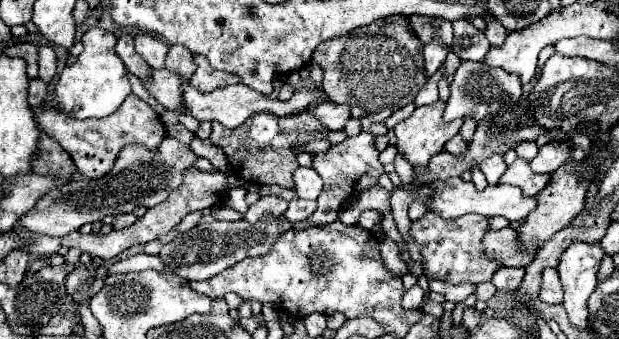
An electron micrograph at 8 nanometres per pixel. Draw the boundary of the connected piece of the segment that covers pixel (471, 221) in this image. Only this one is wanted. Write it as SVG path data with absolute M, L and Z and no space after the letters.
M427 210L419 220L411 222L409 234L419 244L425 276L429 280L445 280L451 284L463 284L463 282L481 284L481 282L491 282L493 274L503 266L499 264L499 260L485 256L485 248L481 246L481 242L487 230L491 228L489 228L489 218L485 216L465 214L461 218L445 220L439 212Z

